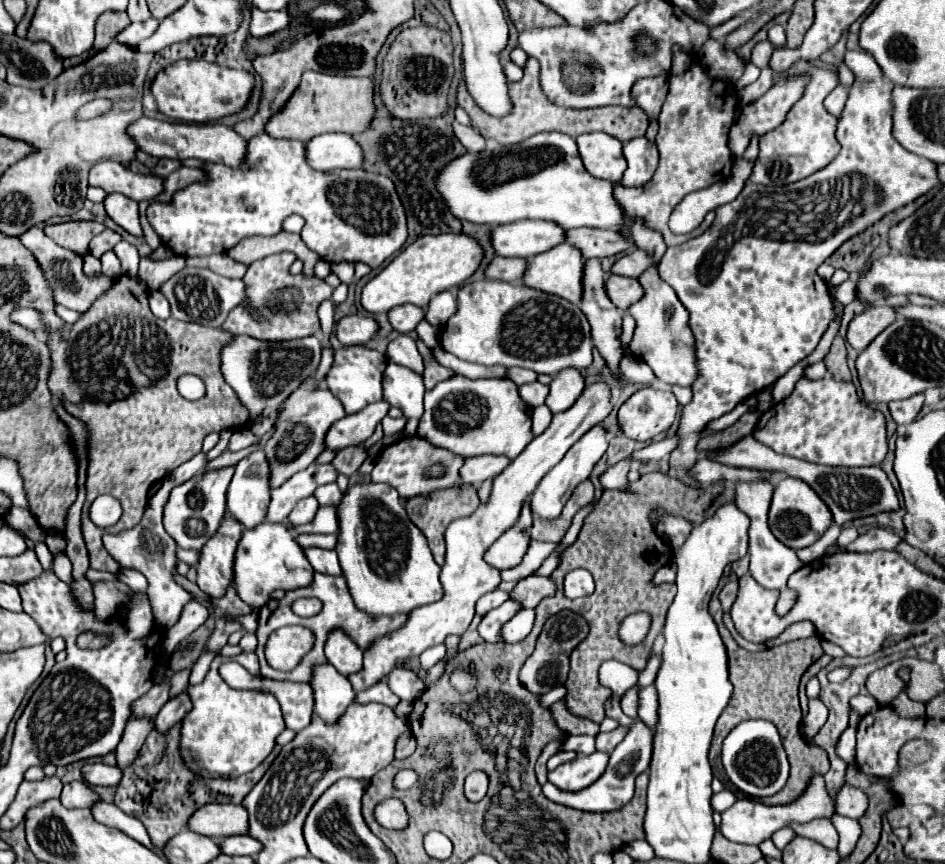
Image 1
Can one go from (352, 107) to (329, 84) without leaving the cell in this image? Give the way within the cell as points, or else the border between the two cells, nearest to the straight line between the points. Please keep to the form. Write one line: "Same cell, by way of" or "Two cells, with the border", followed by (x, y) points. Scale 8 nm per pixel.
Same cell, by way of (341, 96)

